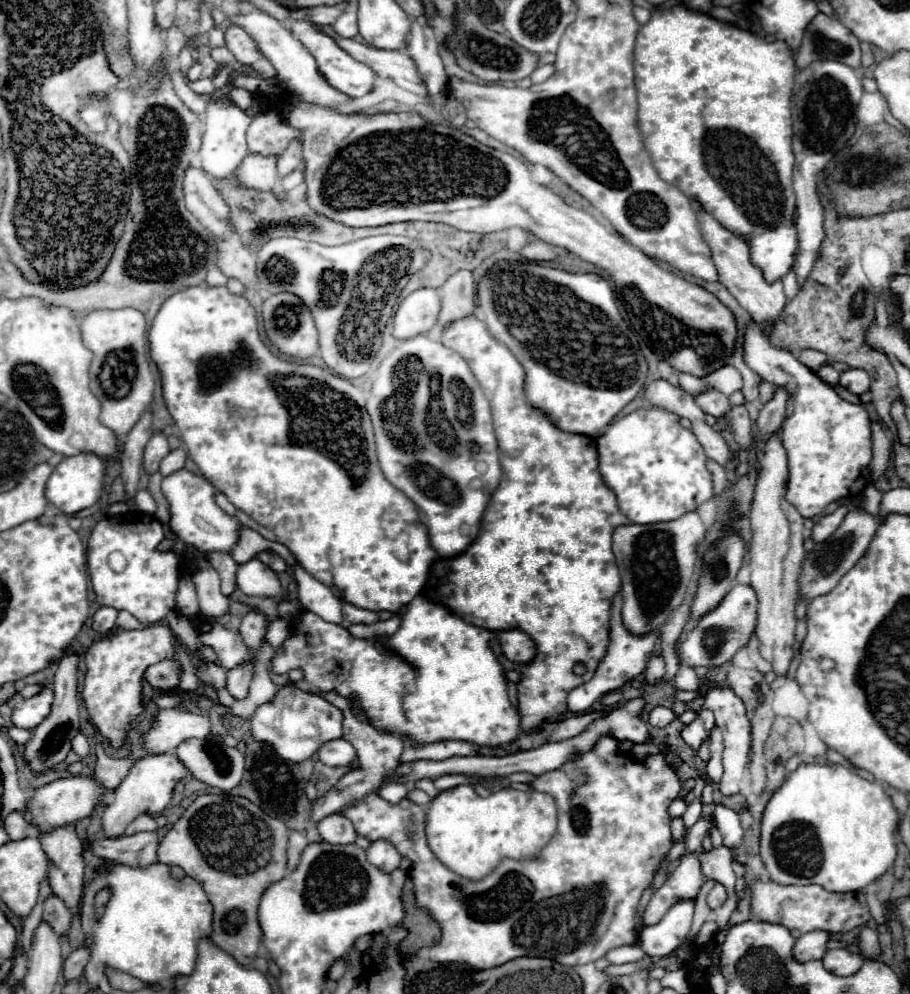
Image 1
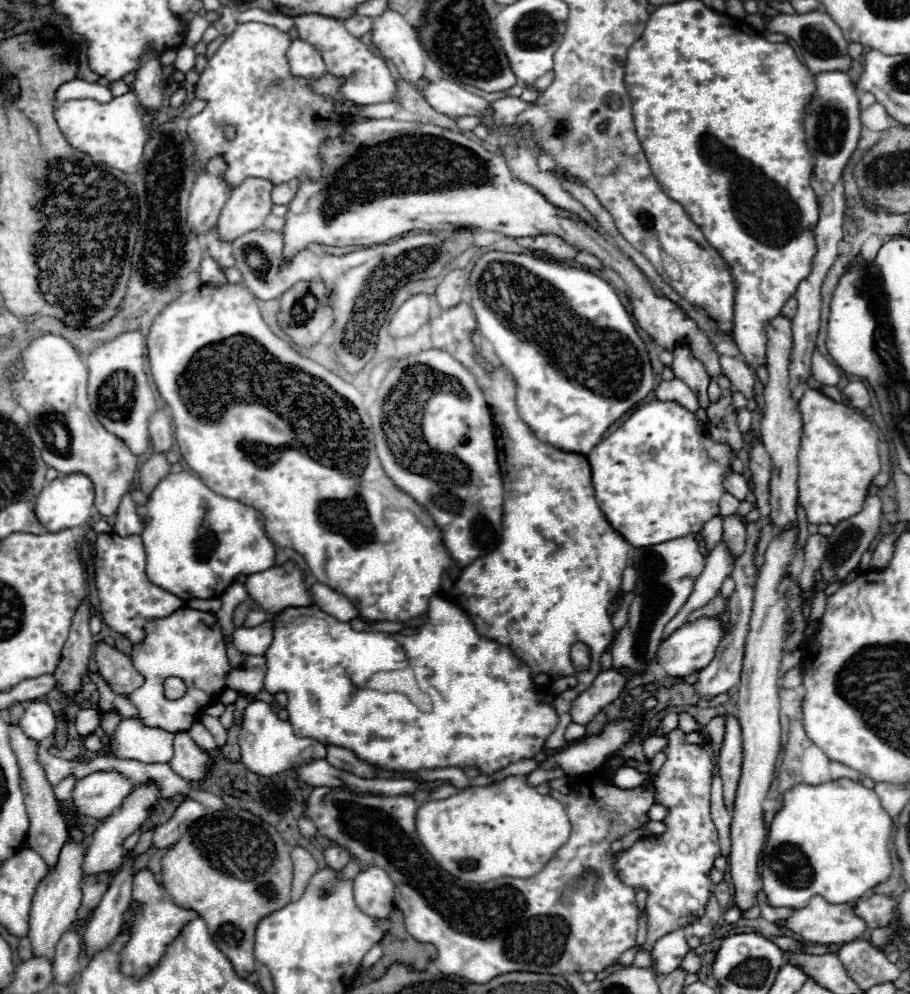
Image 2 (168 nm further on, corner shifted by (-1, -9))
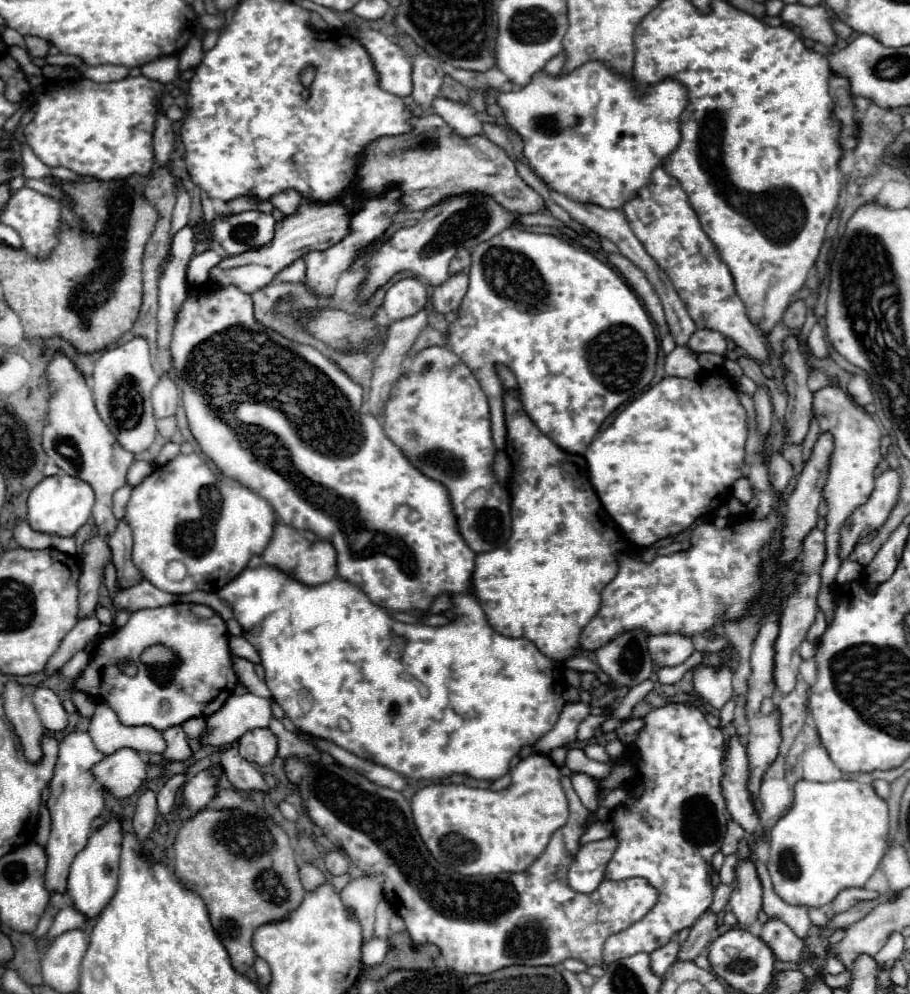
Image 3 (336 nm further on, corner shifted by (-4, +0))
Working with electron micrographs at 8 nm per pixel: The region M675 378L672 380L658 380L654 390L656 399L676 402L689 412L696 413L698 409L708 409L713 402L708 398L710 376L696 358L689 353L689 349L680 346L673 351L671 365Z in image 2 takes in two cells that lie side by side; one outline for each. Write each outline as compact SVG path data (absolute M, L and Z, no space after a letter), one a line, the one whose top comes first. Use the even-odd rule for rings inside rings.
M680 346L679 349L673 351L671 367L675 378L687 384L690 390L696 394L700 408L708 409L713 404L708 398L708 384L710 384L711 379L702 363L693 358L689 349Z
M673 378L672 380L658 380L656 387L656 399L661 401L676 402L689 412L696 413L700 409L696 394L684 382Z

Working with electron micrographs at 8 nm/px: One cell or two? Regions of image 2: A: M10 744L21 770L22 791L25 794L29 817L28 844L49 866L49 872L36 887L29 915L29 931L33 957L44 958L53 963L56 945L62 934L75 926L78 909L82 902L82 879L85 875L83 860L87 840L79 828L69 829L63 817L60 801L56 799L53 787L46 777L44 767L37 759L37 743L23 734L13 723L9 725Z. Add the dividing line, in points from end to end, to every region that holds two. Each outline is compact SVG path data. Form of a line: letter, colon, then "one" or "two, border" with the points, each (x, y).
A: two, border (69, 829), (70, 839), (59, 852), (58, 861), (49, 869)

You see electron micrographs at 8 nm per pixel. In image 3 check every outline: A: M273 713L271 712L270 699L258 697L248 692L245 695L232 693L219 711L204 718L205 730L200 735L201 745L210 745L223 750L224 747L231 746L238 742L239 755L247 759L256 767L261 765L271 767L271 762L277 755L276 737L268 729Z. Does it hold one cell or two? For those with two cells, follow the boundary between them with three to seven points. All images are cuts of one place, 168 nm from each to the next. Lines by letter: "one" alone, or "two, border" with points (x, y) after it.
A: two, border (267, 728), (258, 727), (248, 730), (238, 741)

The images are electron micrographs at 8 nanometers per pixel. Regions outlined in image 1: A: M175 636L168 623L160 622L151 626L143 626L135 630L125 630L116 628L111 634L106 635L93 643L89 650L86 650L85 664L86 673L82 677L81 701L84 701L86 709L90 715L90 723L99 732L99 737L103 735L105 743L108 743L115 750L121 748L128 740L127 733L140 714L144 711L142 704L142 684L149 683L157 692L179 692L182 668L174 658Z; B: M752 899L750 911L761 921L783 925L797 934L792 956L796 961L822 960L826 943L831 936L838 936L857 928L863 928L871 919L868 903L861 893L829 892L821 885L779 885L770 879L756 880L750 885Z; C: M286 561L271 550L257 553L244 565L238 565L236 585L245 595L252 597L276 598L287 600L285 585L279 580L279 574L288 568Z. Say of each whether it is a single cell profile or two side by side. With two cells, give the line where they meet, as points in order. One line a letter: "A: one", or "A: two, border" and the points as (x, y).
A: two, border (174, 659), (163, 658), (150, 664), (142, 674), (144, 680)
B: two, border (797, 935), (812, 930), (825, 930), (831, 935)
C: two, border (255, 558), (262, 560), (278, 574)

